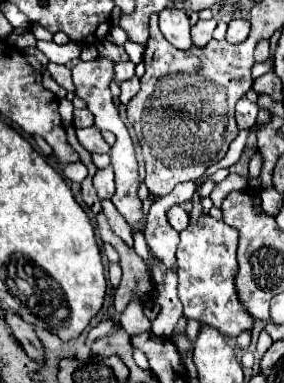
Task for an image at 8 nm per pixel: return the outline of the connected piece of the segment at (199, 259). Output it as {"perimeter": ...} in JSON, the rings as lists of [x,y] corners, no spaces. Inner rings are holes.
{"perimeter":[[[241,131],[237,135],[237,139],[231,143],[229,153],[222,158],[222,161],[212,164],[197,180],[197,191],[191,199],[193,209],[189,213],[189,227],[181,231],[181,243],[177,249],[179,299],[183,303],[183,315],[189,319],[197,319],[199,323],[211,325],[227,337],[237,337],[241,331],[253,327],[253,319],[247,315],[247,311],[241,309],[241,303],[237,299],[237,291],[235,291],[235,275],[237,275],[235,249],[239,243],[239,233],[225,221],[213,219],[211,215],[203,213],[199,189],[217,170],[229,168],[239,161],[249,133],[251,131]]]}

